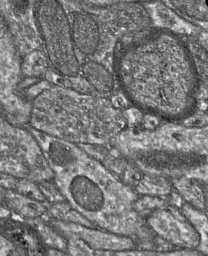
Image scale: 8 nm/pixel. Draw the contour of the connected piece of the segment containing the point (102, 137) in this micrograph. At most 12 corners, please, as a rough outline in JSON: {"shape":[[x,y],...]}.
{"shape":[[53,85],[30,125],[65,141],[108,146],[126,128],[108,98]]}

